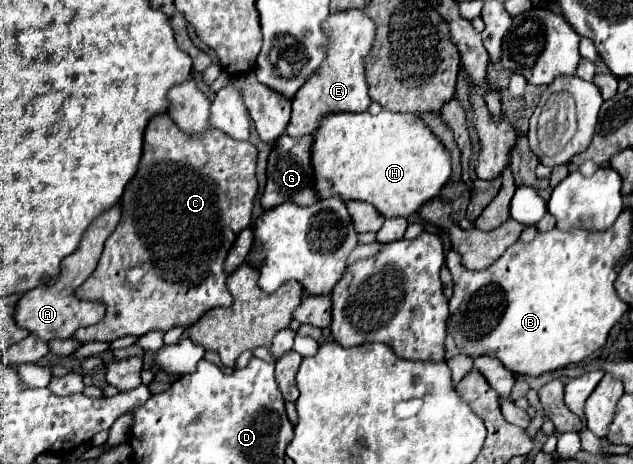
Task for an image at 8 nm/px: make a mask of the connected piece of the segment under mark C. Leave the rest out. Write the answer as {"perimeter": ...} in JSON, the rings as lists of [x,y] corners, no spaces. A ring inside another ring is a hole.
{"perimeter":[[[157,115],[149,121],[147,129],[145,129],[145,143],[143,143],[143,157],[141,157],[141,163],[139,163],[139,171],[137,171],[137,177],[135,177],[135,183],[141,183],[139,189],[135,189],[135,199],[131,201],[131,183],[125,187],[125,193],[121,197],[121,219],[119,219],[119,225],[115,227],[113,235],[107,237],[105,241],[105,247],[103,247],[103,253],[101,253],[101,259],[97,263],[97,269],[91,273],[91,277],[79,285],[75,289],[75,297],[81,297],[81,299],[89,299],[89,301],[99,301],[107,307],[107,313],[105,317],[97,323],[97,325],[91,325],[91,327],[85,327],[85,329],[79,329],[75,333],[75,339],[79,339],[81,343],[91,343],[91,341],[115,341],[115,339],[121,339],[125,335],[135,335],[135,337],[141,337],[149,331],[169,331],[173,329],[175,325],[177,327],[191,327],[193,323],[197,323],[197,319],[201,319],[209,309],[213,307],[229,307],[233,303],[233,297],[231,293],[227,291],[227,273],[223,269],[225,265],[225,259],[227,259],[227,253],[231,251],[237,235],[249,227],[251,223],[251,211],[253,211],[253,201],[255,201],[255,195],[257,195],[257,177],[255,177],[255,161],[257,161],[257,149],[249,143],[249,141],[235,141],[231,139],[229,135],[225,135],[223,131],[219,129],[209,129],[205,135],[201,137],[189,137],[185,135],[173,121],[169,115]]]}

